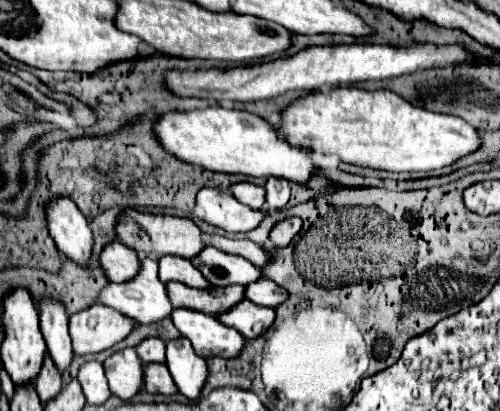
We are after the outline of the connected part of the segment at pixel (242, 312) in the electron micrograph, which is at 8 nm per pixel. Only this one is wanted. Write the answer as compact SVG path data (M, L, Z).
M242 300L242 304L236 304L230 308L230 312L222 312L222 316L216 318L222 324L242 332L244 338L256 338L268 330L268 326L274 322L274 316L274 308L262 308L250 300Z

